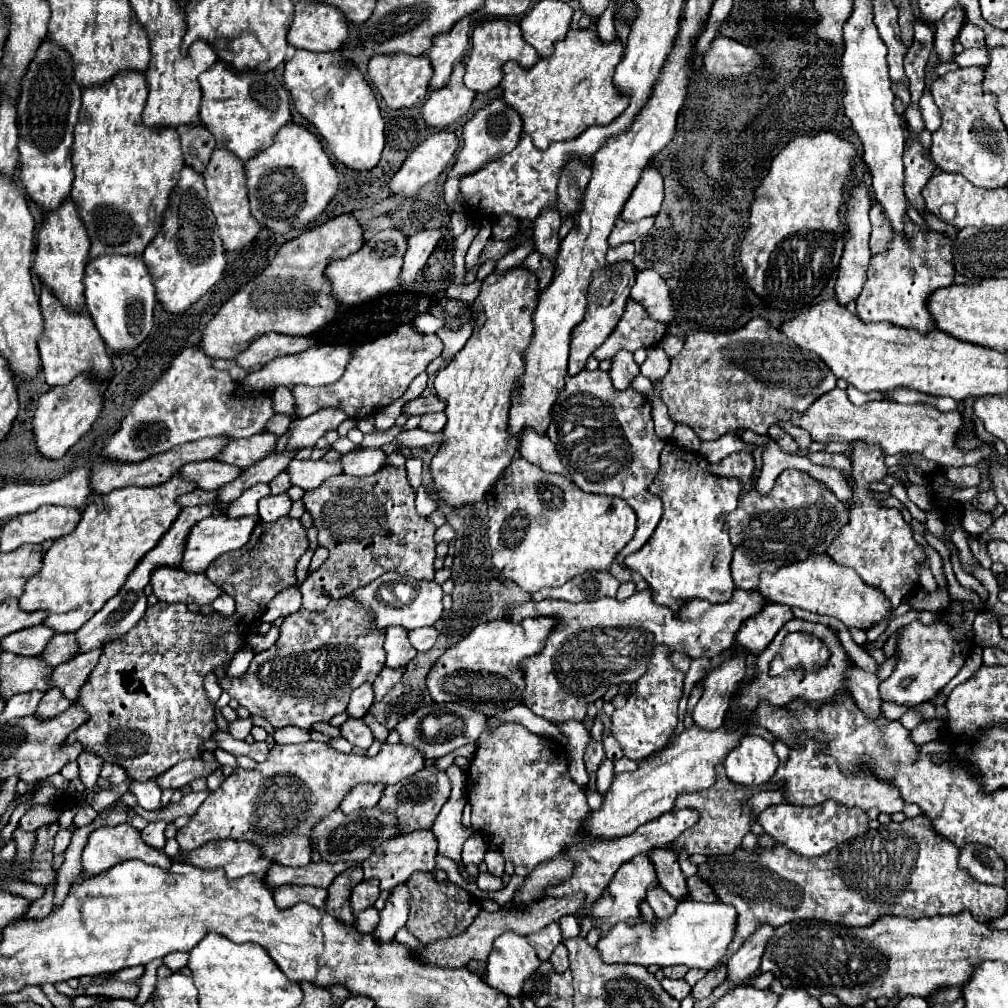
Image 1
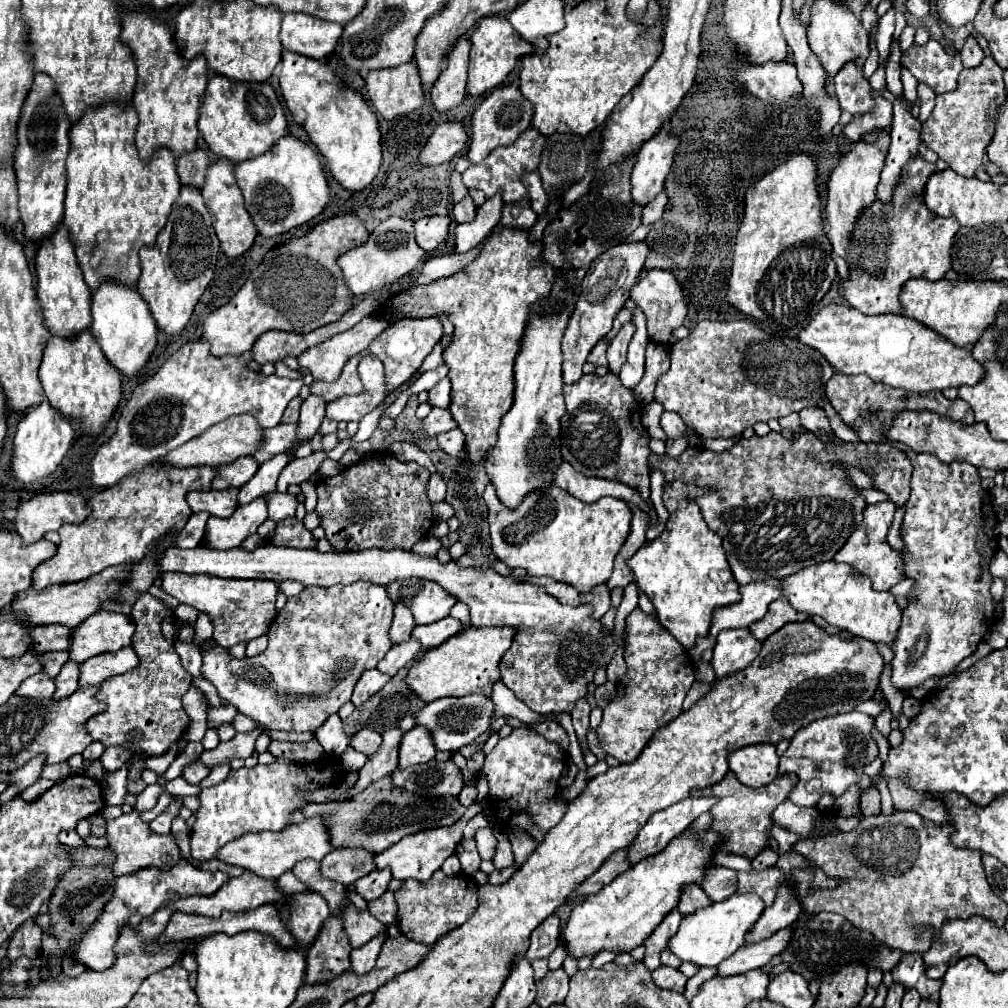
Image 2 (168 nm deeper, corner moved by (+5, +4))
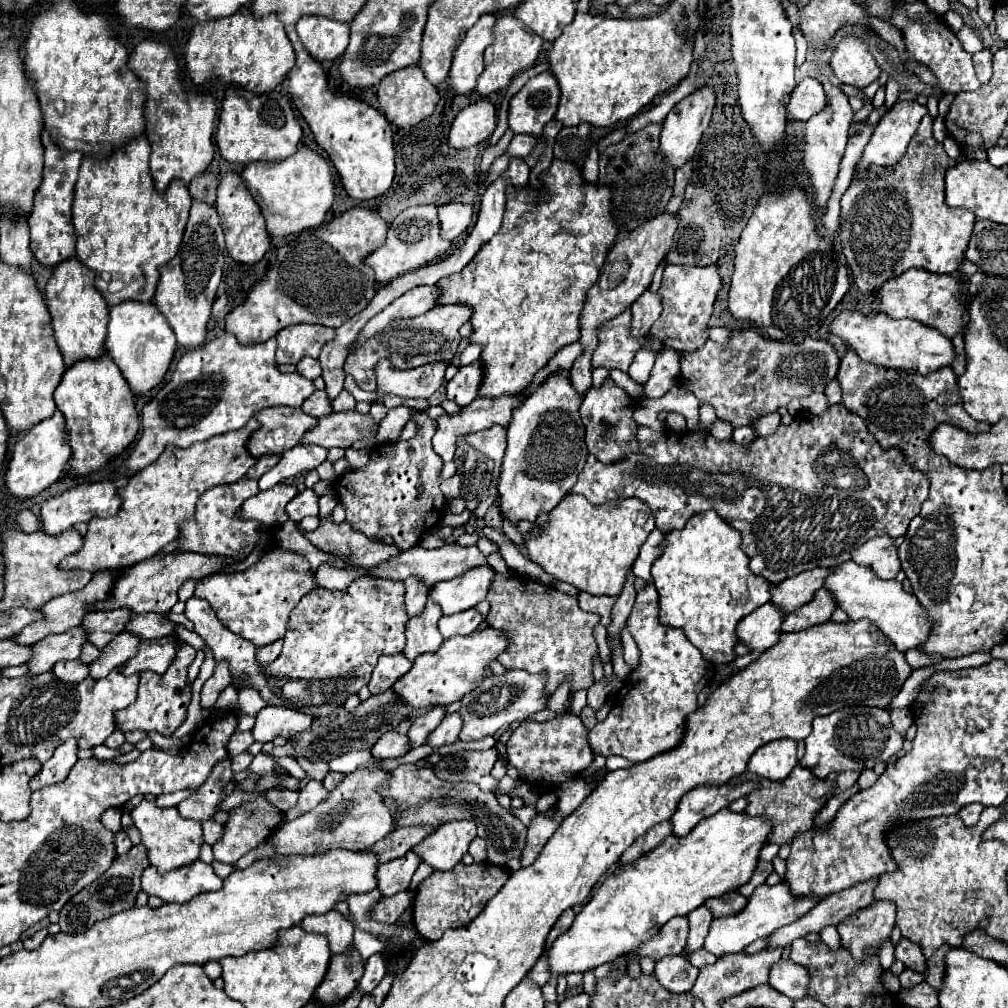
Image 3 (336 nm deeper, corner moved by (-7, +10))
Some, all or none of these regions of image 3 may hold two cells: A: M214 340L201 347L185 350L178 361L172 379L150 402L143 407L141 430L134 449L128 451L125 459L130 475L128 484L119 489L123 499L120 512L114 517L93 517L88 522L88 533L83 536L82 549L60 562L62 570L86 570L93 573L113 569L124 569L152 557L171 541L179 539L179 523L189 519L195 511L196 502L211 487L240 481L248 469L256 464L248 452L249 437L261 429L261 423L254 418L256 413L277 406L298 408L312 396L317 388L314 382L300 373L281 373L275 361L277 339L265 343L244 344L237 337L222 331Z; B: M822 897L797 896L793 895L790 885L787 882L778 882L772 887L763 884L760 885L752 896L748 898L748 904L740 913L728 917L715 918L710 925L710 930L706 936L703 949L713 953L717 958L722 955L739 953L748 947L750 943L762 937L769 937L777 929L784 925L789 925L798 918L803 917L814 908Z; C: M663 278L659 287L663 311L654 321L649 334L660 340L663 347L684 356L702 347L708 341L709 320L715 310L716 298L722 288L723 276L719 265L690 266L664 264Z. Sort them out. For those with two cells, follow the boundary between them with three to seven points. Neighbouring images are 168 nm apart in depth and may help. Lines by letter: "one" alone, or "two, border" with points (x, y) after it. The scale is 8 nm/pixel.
A: two, border (253, 417), (242, 427), (209, 436), (188, 446), (169, 445), (154, 460), (130, 474)
B: one
C: one

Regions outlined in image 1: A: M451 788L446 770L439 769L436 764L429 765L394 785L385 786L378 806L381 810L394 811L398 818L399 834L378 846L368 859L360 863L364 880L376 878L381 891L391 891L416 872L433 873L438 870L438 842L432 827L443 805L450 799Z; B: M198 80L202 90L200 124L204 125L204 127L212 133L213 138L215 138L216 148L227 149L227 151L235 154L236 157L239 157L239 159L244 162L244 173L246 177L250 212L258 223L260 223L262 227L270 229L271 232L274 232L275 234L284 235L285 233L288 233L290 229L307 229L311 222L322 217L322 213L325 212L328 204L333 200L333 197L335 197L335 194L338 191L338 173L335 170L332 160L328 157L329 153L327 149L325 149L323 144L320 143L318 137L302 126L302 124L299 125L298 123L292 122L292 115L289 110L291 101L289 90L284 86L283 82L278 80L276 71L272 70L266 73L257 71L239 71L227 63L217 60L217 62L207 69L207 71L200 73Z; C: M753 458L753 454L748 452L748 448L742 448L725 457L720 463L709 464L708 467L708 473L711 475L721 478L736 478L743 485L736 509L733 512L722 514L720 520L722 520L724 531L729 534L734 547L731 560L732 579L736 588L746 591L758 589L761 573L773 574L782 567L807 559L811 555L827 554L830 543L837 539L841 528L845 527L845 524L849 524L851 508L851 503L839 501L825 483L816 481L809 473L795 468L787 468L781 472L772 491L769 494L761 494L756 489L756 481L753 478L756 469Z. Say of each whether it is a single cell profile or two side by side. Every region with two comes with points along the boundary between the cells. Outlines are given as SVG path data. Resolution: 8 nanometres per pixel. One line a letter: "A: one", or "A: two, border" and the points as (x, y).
A: two, border (431, 830), (417, 829), (410, 833), (399, 833)
B: two, border (291, 122), (287, 122), (274, 135), (273, 141), (269, 146), (244, 162)
C: one

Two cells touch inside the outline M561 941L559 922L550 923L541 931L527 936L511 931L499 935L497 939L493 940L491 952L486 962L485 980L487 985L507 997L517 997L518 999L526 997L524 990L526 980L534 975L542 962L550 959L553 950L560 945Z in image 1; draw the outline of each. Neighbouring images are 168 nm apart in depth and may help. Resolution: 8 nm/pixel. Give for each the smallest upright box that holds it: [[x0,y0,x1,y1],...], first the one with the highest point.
[[526,922,562,962],[485,932,541,997]]

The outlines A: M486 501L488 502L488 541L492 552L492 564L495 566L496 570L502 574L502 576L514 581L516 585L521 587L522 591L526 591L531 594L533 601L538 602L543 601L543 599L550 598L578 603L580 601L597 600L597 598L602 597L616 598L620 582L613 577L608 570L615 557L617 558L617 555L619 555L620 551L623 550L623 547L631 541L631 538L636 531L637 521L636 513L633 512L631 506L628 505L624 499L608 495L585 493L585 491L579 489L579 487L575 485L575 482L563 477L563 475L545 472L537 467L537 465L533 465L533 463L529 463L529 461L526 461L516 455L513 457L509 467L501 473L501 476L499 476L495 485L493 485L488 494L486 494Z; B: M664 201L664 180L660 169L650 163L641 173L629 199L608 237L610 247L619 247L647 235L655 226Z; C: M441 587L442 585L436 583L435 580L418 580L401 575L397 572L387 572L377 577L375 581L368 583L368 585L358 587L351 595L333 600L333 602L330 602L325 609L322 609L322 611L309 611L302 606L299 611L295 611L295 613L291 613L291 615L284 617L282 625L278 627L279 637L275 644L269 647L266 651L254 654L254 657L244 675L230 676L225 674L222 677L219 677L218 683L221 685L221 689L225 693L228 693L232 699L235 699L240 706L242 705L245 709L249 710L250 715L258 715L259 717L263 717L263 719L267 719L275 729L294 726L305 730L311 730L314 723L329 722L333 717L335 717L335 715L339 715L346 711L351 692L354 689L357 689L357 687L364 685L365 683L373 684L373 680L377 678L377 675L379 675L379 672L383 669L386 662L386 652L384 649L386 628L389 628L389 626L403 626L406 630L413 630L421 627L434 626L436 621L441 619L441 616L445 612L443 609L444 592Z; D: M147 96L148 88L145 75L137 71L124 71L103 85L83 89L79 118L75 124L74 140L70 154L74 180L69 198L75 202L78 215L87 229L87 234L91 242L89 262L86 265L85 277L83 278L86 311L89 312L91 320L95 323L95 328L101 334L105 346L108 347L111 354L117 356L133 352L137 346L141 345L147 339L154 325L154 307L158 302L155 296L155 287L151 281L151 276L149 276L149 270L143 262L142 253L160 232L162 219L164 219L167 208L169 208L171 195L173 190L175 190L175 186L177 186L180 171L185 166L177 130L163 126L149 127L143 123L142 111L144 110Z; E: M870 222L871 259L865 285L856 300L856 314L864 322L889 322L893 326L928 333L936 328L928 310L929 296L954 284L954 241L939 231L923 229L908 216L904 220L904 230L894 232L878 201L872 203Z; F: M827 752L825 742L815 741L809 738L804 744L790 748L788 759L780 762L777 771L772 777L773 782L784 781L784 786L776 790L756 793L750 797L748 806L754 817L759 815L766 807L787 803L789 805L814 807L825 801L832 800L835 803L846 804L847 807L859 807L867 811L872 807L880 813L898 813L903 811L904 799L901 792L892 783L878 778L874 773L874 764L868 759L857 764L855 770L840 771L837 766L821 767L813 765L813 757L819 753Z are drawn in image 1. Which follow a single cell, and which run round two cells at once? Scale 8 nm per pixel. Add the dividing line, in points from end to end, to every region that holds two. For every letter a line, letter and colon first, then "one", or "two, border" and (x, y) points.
A: two, border (607, 570), (582, 572), (560, 586), (543, 587), (531, 594)
B: two, border (655, 216), (645, 216), (633, 221), (625, 221), (619, 218)
C: two, border (352, 593), (361, 604), (372, 612), (374, 616), (373, 623), (379, 629), (385, 630)
D: two, border (141, 256), (139, 254), (101, 254), (89, 261)
E: two, border (894, 232), (882, 251), (871, 254)
F: one

